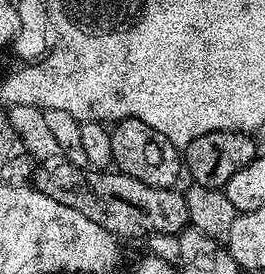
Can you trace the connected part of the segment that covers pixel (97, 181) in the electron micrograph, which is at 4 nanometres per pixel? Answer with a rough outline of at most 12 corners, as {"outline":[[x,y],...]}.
{"outline":[[45,161],[31,183],[122,240],[190,226],[180,190]]}

